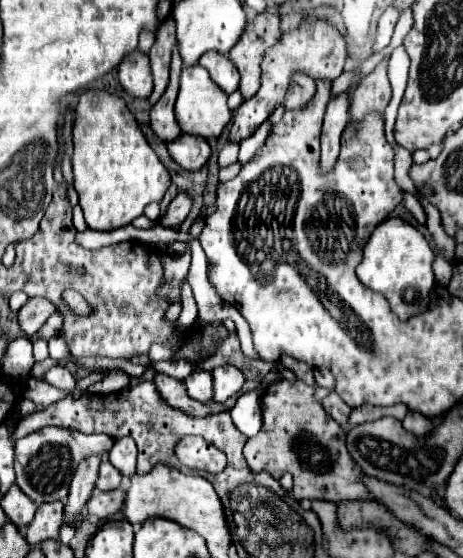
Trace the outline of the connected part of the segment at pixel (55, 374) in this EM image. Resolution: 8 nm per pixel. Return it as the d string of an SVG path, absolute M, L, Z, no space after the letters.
M62 364L52 366L52 368L46 370L40 378L42 378L44 382L56 386L56 388L62 388L62 390L74 390L74 384L76 384L72 372L70 372L66 366L62 366Z

